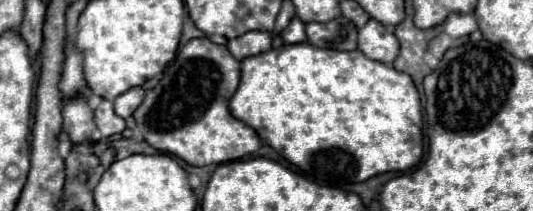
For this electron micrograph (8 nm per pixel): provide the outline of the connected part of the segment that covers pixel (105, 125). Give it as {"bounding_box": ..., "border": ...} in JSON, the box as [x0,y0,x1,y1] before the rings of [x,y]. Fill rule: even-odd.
{"bounding_box":[94,100,126,136],"border":[[[102,100],[100,106],[94,110],[94,118],[96,118],[96,126],[100,130],[102,136],[114,136],[114,134],[120,134],[124,128],[126,128],[126,122],[124,118],[120,118],[116,112],[114,112],[114,104],[108,102],[108,100]]]}

